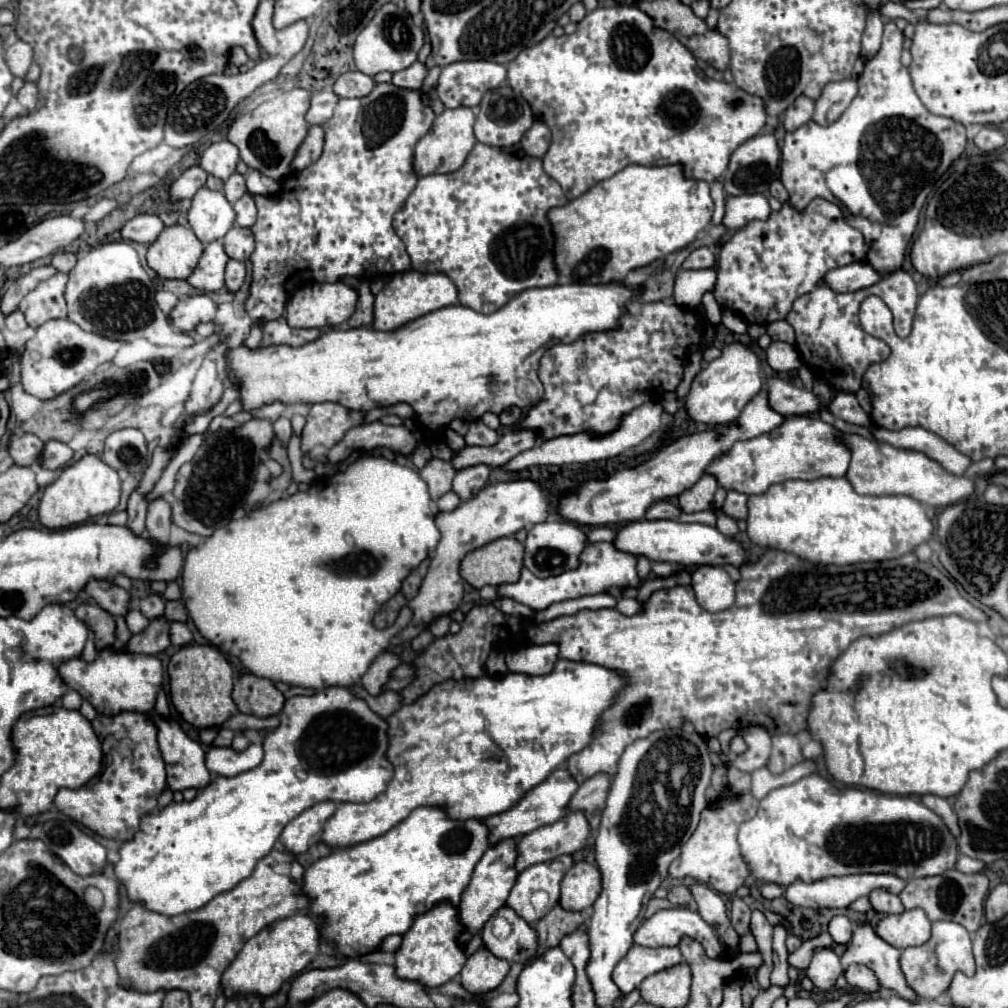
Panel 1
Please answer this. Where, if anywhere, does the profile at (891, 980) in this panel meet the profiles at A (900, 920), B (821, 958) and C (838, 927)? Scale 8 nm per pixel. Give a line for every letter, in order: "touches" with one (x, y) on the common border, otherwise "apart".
A: touches (885, 940)
B: touches (840, 961)
C: touches (851, 936)

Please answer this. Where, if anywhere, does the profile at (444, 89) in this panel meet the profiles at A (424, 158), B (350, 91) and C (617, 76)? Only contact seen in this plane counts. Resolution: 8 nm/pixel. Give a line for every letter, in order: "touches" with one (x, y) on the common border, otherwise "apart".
A: touches (460, 107)
B: apart
C: touches (506, 73)

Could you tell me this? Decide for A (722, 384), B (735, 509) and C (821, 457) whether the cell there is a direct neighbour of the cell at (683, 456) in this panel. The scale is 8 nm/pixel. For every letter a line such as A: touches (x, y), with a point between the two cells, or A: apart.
A: touches (738, 415)
B: apart
C: touches (745, 439)

